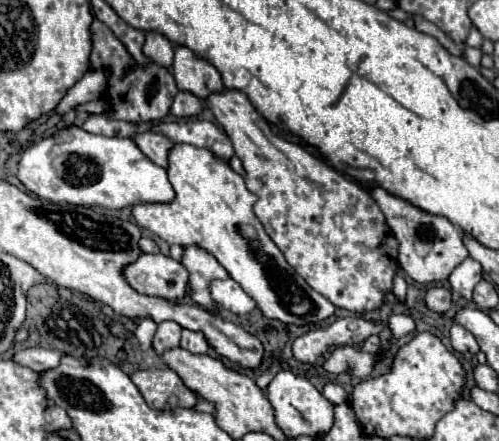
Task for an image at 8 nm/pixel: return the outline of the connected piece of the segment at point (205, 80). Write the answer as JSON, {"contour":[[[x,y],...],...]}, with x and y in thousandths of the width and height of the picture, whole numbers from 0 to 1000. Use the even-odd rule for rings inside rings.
{"contour":[[[351,104],[347,168],[359,204],[387,209],[399,222],[415,222],[415,213],[447,204],[435,154],[415,136],[391,127],[375,104]]]}

